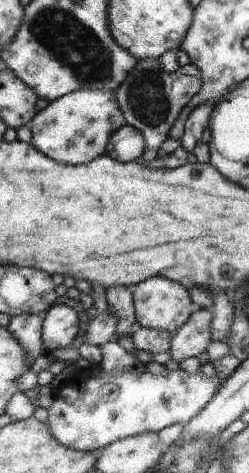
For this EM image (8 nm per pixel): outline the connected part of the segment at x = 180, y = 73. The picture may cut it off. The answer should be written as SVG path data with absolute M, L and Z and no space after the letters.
M138 59L134 63L134 71L126 75L126 81L122 87L116 89L118 93L118 105L122 105L122 113L126 117L126 125L136 129L142 139L142 161L150 163L158 159L158 151L162 149L162 143L170 137L170 131L174 123L178 123L182 111L186 109L186 103L198 95L202 89L202 73L194 65L178 65L172 73L166 73L160 65L160 59Z

